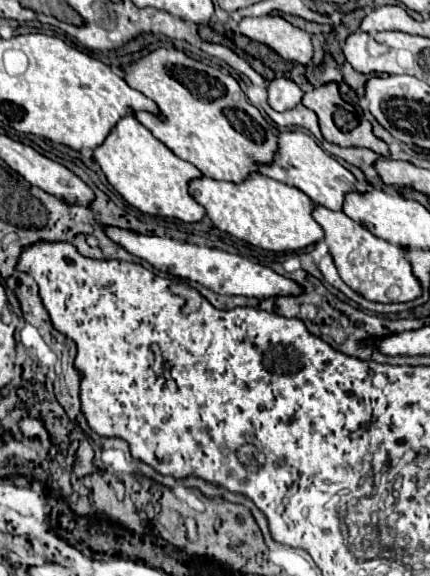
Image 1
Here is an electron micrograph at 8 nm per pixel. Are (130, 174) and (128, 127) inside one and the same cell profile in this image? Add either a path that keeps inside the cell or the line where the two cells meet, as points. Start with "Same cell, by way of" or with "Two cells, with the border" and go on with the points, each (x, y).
Same cell, by way of (125, 150)

